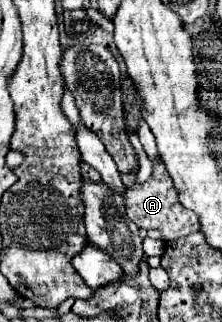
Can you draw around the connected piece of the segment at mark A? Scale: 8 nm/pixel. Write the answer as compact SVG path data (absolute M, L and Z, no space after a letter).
M154 162L154 172L152 176L144 182L144 184L134 184L132 188L126 188L126 216L144 230L160 230L164 234L166 242L178 240L182 236L194 234L200 230L200 220L192 210L186 210L180 202L178 202L178 194L176 188L172 184L172 178L168 176L166 168L162 162Z

